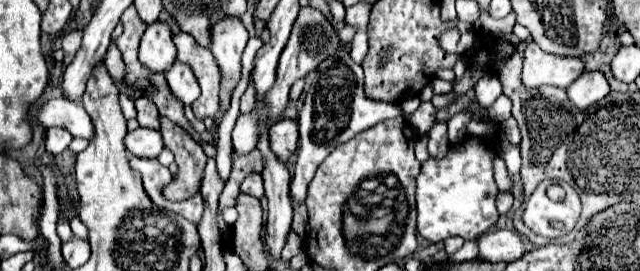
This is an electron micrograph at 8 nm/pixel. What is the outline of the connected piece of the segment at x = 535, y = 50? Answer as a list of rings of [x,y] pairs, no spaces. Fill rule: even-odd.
[[[529,43],[523,51],[523,85],[525,87],[569,87],[583,73],[581,59],[563,59],[559,55],[549,55],[537,47],[537,43]]]

